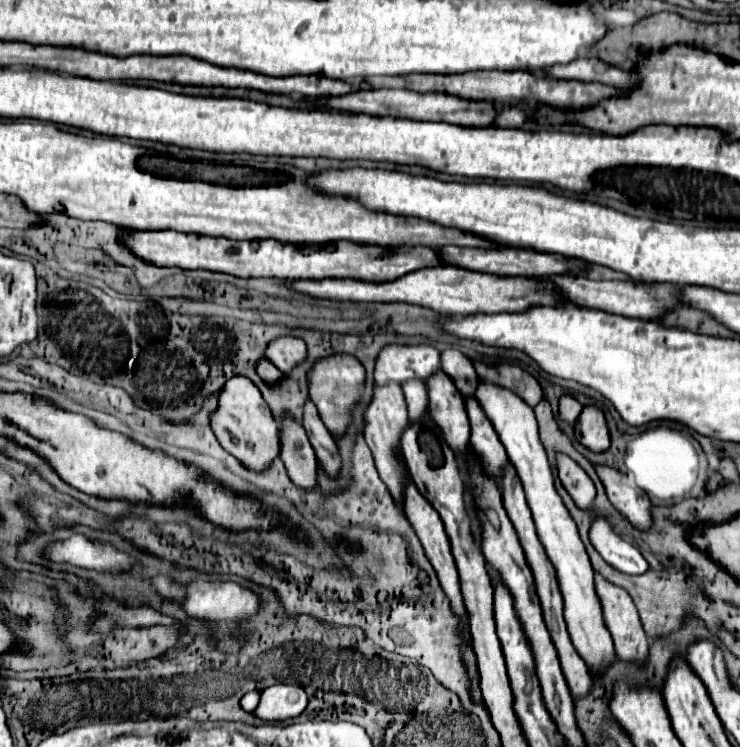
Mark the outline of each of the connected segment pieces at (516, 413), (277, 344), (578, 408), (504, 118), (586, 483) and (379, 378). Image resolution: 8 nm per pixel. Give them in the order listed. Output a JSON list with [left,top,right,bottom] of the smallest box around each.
[[476,382,614,674],[266,336,306,374],[560,396,582,426],[493,107,527,128],[558,456,596,512],[374,346,440,386]]

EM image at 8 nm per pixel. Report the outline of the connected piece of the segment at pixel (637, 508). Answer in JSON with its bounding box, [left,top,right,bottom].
[596,466,654,532]

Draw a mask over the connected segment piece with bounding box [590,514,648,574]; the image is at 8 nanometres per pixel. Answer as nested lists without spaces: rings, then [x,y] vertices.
[[[592,514],[592,528],[590,528],[590,542],[600,552],[600,556],[620,572],[626,574],[642,574],[648,570],[648,562],[640,554],[640,550],[626,540],[622,540],[614,528],[604,520],[604,516]]]

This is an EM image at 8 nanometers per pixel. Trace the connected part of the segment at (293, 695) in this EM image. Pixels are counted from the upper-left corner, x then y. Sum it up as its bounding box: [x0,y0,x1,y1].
[254,684,308,720]

